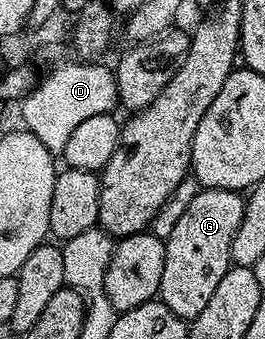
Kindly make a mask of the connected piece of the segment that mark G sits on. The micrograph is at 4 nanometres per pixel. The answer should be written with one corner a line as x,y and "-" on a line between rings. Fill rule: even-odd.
199,188
192,203
188,203
188,211
180,215
180,220
176,222
176,227
166,236
166,254
164,255
164,279
160,279
158,292
163,305
167,305
172,312
183,321
189,323
194,320
200,311
204,311
208,299
212,299
212,294
216,291
220,279
232,267
230,252
232,251
232,239
244,219
246,210
246,197
236,189
203,189

